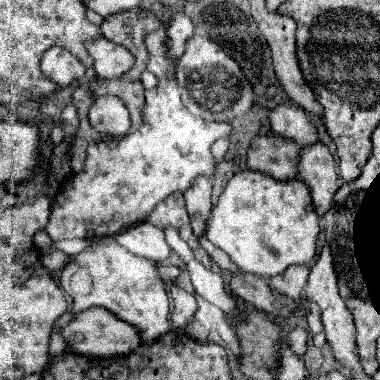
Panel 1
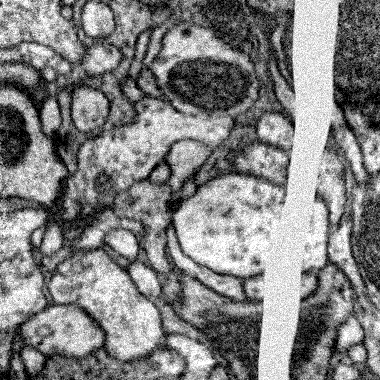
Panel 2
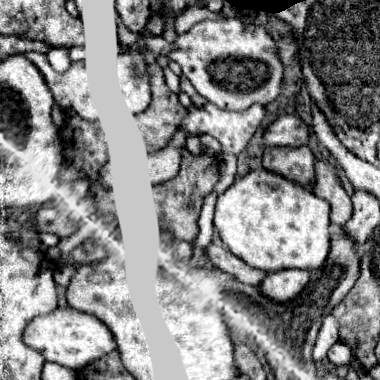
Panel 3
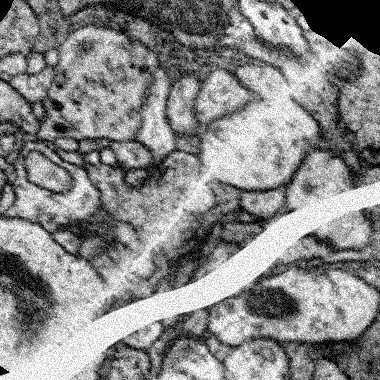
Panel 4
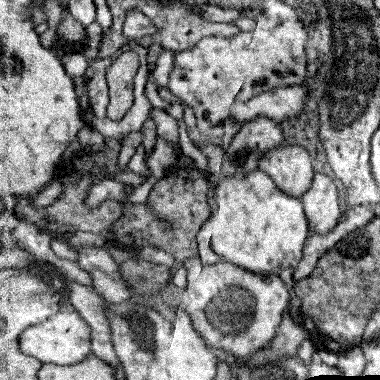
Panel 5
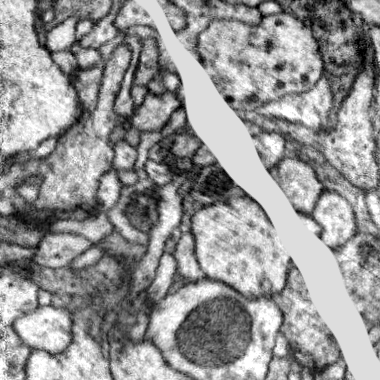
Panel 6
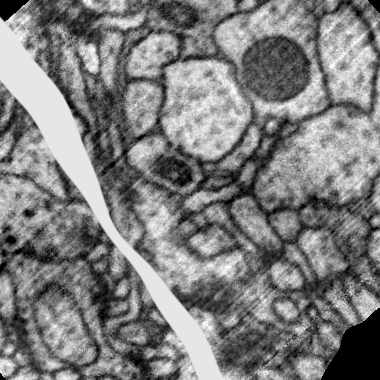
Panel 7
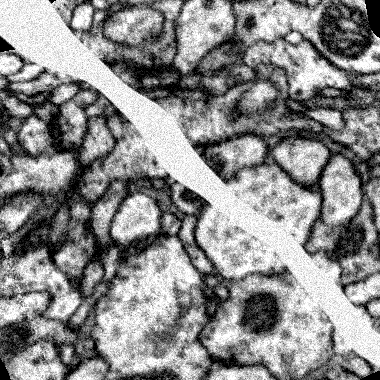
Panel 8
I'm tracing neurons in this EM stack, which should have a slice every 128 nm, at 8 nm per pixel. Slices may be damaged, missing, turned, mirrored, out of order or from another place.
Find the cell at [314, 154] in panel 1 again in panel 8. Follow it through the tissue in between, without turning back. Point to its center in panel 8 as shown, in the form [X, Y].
[340, 185]

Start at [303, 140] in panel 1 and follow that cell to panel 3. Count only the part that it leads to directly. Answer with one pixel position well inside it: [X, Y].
[289, 131]

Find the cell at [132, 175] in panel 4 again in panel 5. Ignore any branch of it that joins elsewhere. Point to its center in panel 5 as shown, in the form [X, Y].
[167, 127]

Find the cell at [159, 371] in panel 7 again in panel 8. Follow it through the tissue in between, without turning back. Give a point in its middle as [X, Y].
[35, 135]

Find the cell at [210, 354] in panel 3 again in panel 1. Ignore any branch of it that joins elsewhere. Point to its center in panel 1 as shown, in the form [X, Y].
[129, 286]

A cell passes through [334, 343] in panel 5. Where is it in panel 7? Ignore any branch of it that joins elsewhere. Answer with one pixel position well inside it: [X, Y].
[190, 12]

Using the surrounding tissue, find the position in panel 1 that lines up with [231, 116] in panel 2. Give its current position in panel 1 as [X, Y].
[239, 116]

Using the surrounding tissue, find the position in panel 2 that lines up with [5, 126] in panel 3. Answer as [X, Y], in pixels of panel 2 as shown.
[8, 127]

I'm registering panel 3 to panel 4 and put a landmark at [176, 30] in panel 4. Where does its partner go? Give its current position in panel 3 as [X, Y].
[324, 99]

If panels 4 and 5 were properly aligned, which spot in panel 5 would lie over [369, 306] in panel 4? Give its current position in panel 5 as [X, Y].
[191, 375]

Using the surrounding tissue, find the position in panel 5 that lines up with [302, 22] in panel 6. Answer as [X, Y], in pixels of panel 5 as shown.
[302, 9]

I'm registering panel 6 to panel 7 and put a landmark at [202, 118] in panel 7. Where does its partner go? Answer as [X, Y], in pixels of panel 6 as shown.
[233, 240]

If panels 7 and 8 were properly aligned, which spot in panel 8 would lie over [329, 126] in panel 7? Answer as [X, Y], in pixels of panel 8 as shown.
[184, 338]

